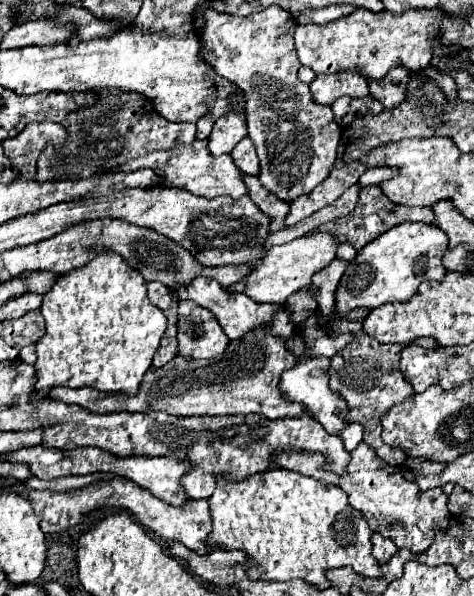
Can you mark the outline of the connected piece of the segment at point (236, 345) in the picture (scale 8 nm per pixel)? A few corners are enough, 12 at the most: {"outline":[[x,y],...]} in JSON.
{"outline":[[272,326],[232,340],[214,360],[150,366],[138,394],[58,388],[94,414],[300,418],[282,396],[296,364]]}

